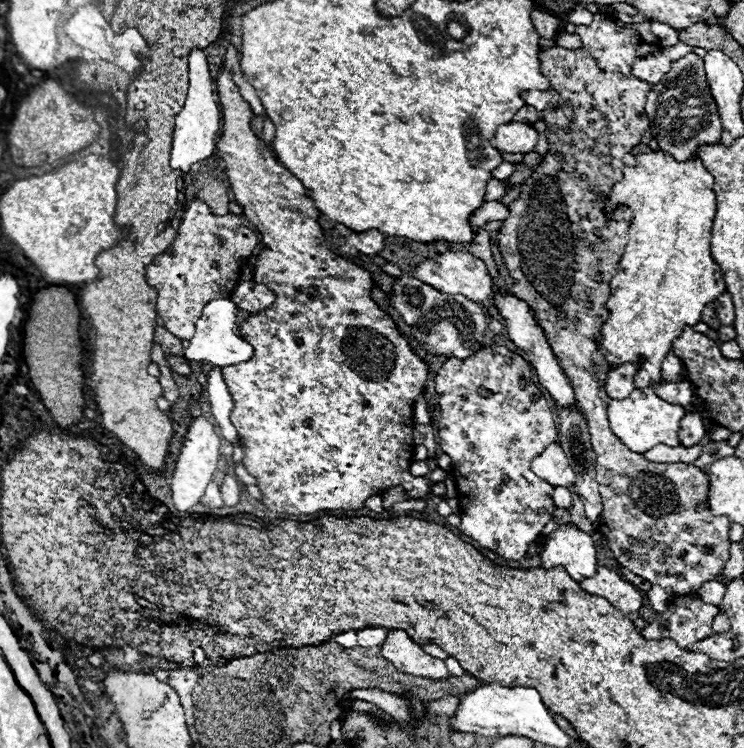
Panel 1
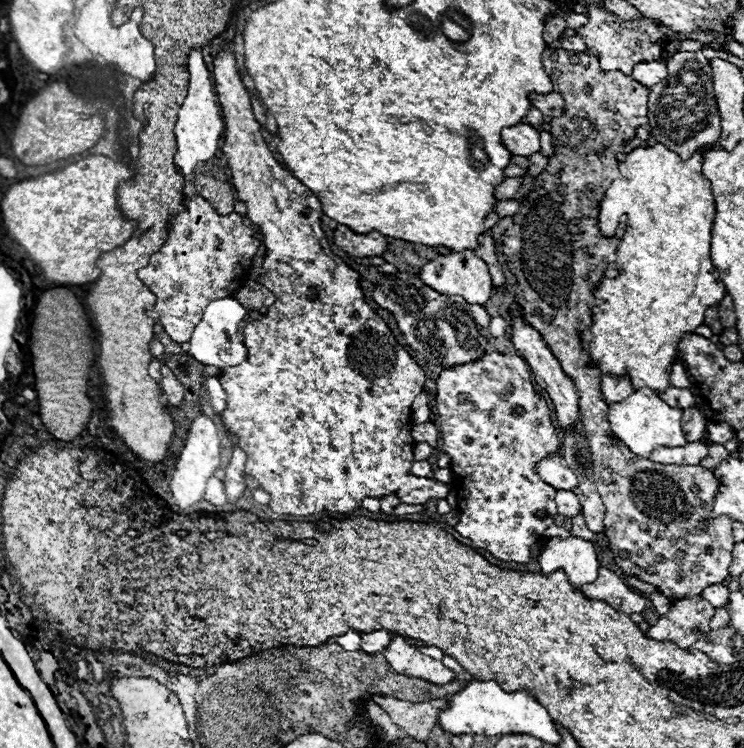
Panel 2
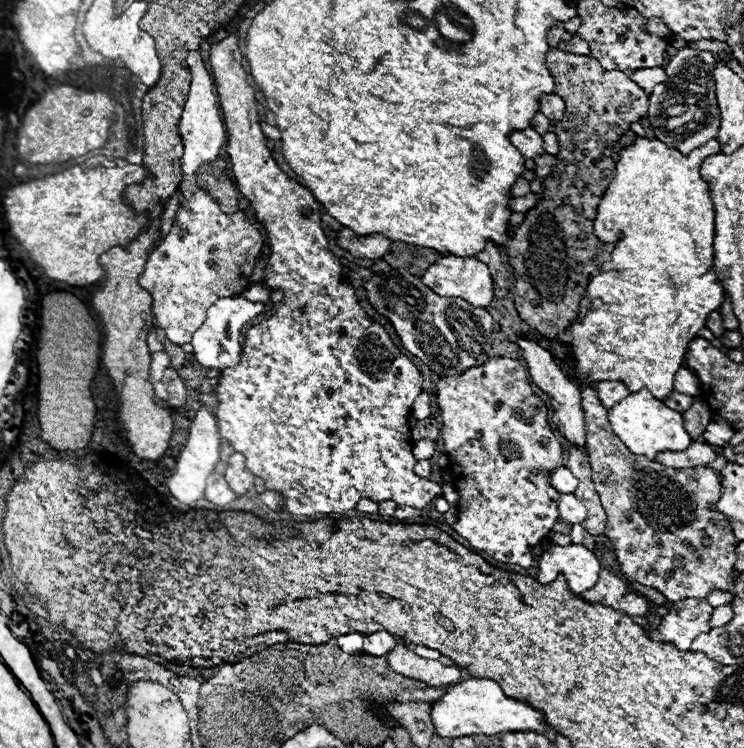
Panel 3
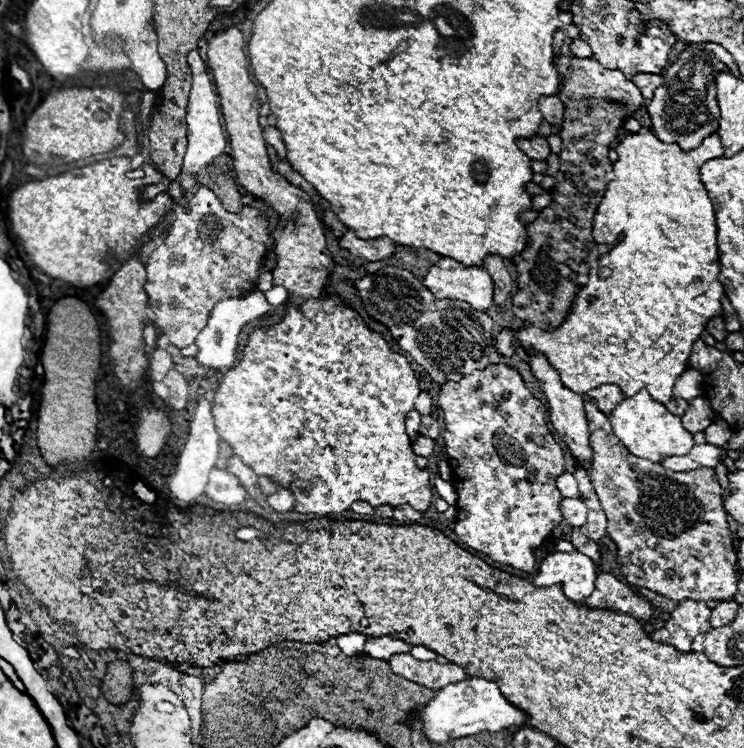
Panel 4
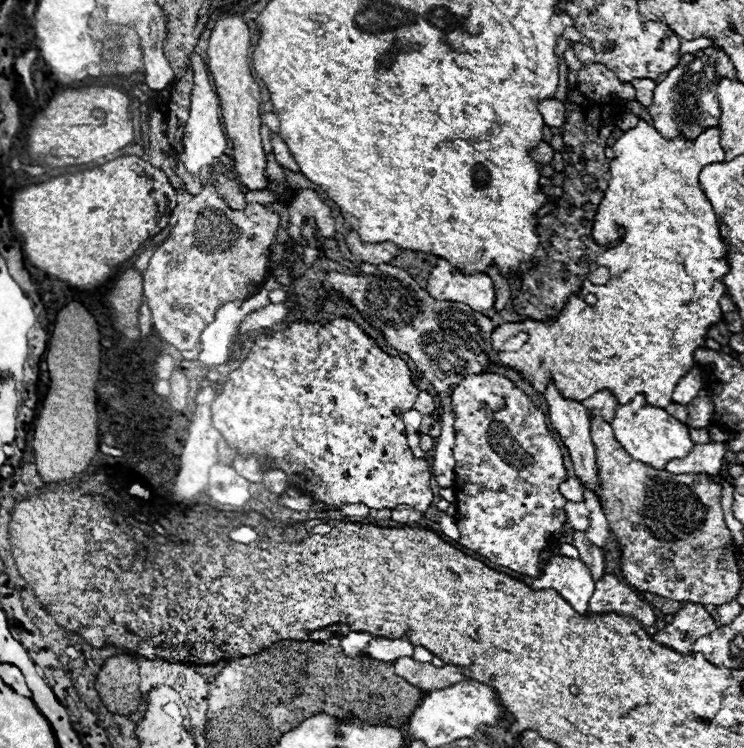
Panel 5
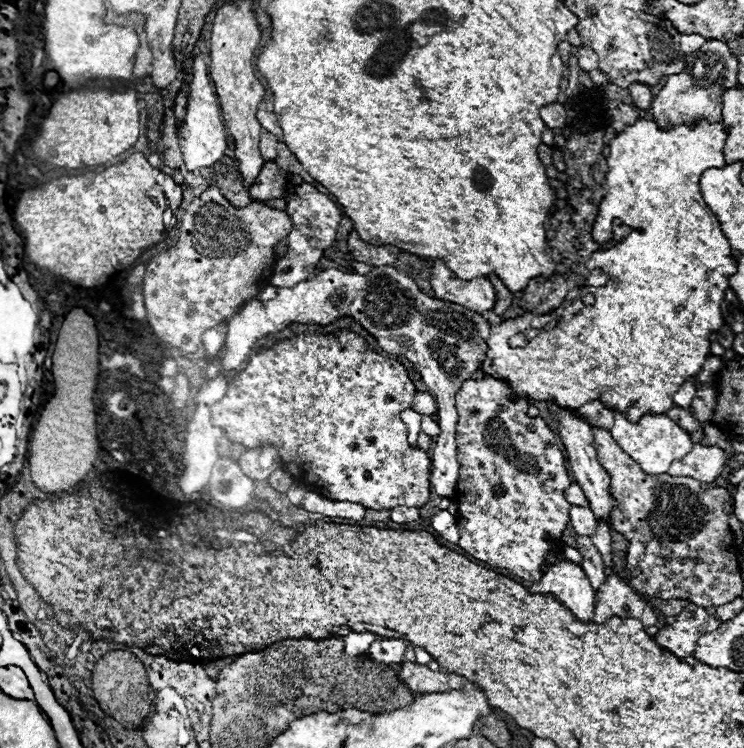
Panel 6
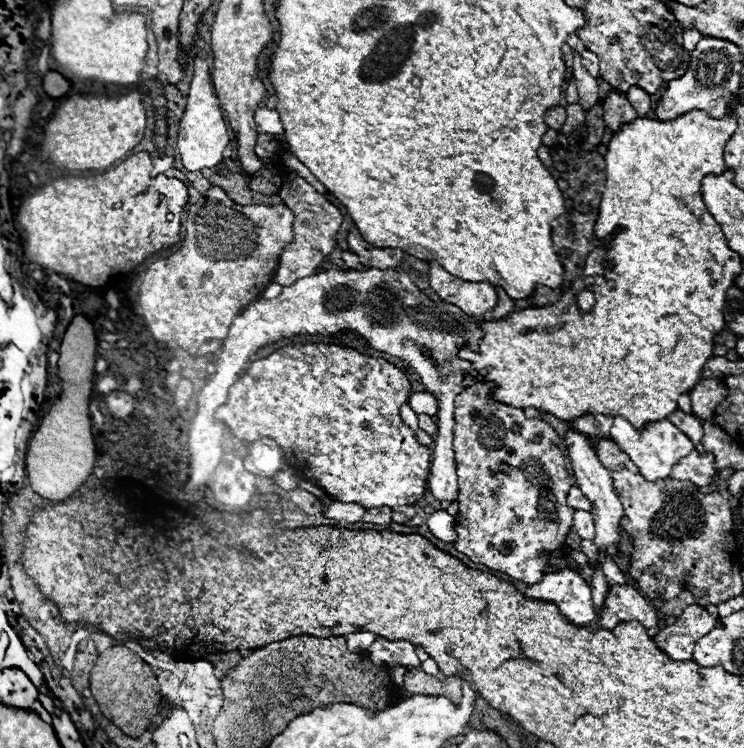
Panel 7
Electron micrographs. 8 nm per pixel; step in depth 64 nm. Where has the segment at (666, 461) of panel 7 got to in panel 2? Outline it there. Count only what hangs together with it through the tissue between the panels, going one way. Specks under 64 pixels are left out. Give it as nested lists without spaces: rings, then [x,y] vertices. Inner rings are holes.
[[[652,388],[634,390],[626,400],[610,404],[608,422],[616,438],[620,438],[634,454],[648,458],[656,446],[684,446],[686,438],[682,434],[682,408],[672,408],[656,396]]]

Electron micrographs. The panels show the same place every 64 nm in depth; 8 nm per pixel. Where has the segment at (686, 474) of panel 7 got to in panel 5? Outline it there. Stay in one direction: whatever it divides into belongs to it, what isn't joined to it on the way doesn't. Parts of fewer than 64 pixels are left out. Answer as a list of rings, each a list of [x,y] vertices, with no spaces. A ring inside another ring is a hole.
[[[718,442],[696,444],[686,458],[670,460],[670,464],[666,464],[666,470],[674,474],[706,472],[710,476],[718,476],[724,466],[724,454],[726,454],[724,444],[718,444]]]

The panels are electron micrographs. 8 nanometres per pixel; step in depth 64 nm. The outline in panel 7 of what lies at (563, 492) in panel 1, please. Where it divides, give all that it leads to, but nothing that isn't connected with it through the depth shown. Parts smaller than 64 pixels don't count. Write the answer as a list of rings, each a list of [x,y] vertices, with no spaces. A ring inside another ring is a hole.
[[[574,510],[574,524],[572,530],[580,536],[580,538],[594,538],[596,534],[596,526],[594,526],[594,518],[590,512],[586,510]]]

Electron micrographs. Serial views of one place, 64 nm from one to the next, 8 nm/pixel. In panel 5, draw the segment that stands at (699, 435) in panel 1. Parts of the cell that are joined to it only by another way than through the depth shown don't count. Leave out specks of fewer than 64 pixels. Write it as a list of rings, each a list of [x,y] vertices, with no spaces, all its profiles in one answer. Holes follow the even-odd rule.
[[[702,390],[690,404],[686,404],[688,408],[688,420],[686,426],[692,428],[708,428],[712,424],[712,416],[714,416],[714,404],[712,398],[706,390]]]

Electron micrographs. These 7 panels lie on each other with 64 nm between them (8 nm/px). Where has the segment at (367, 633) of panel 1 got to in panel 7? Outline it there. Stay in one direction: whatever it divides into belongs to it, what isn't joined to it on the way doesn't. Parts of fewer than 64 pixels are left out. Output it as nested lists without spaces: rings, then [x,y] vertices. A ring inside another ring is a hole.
[[[378,638],[370,648],[368,648],[368,658],[374,664],[384,664],[388,668],[394,668],[394,664],[410,668],[410,666],[418,666],[420,660],[416,658],[414,652],[414,644],[406,642],[406,640],[386,640],[386,638]]]

